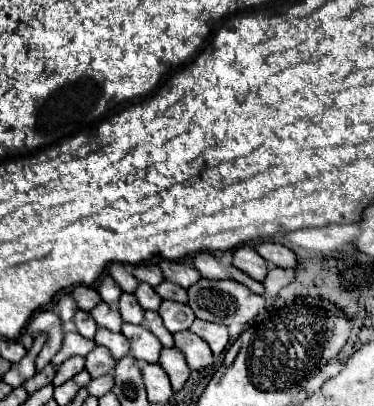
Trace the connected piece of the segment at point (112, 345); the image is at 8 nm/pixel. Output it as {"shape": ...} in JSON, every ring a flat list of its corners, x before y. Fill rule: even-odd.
{"shape":[[98,329,98,333,96,333,96,339,94,339,98,345,104,345,104,347,108,347,110,349,110,353,112,353,112,357,118,361,118,359,122,359,124,355,128,355,130,353,130,345,128,345,128,339,122,335,122,333,112,333,112,331,108,331,108,329]]}

